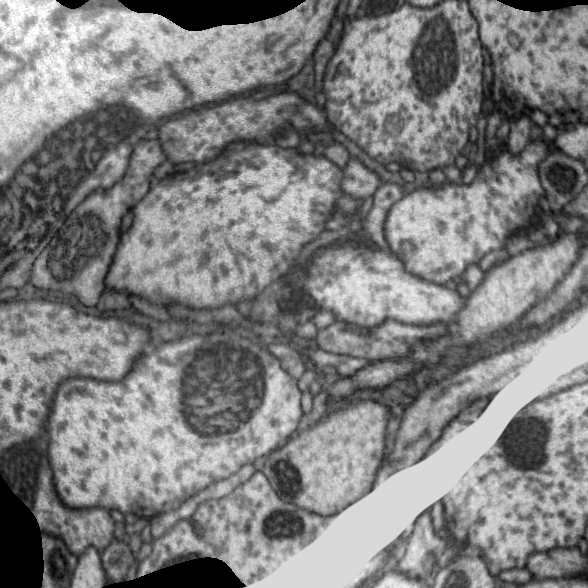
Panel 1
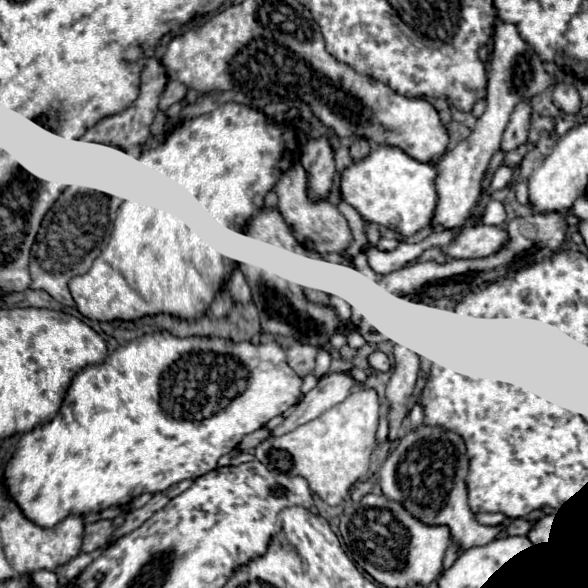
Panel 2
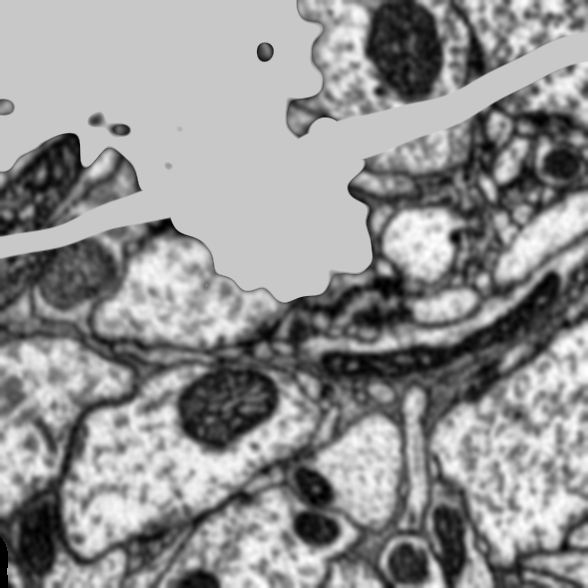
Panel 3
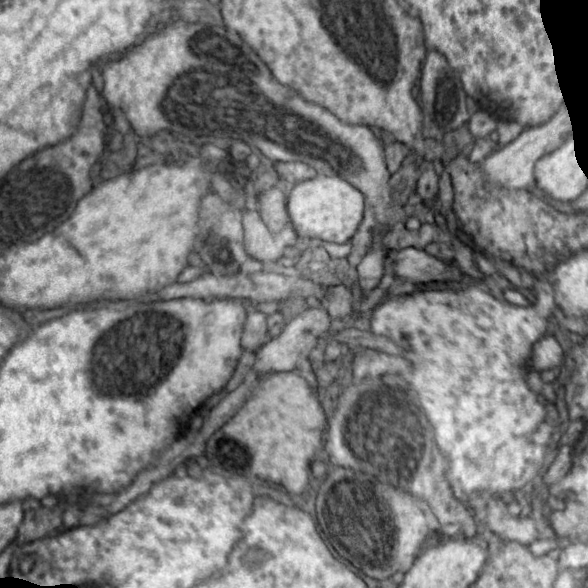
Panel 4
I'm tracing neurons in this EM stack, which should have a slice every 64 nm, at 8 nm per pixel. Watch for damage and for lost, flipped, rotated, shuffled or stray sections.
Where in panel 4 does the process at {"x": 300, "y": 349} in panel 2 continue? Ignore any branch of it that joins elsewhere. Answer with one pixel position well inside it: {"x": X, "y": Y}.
{"x": 256, "y": 333}

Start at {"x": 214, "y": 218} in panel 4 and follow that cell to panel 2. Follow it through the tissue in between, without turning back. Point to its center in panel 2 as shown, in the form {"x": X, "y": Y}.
{"x": 273, "y": 284}

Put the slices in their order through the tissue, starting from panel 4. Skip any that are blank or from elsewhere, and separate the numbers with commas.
4, 2, 3, 1

